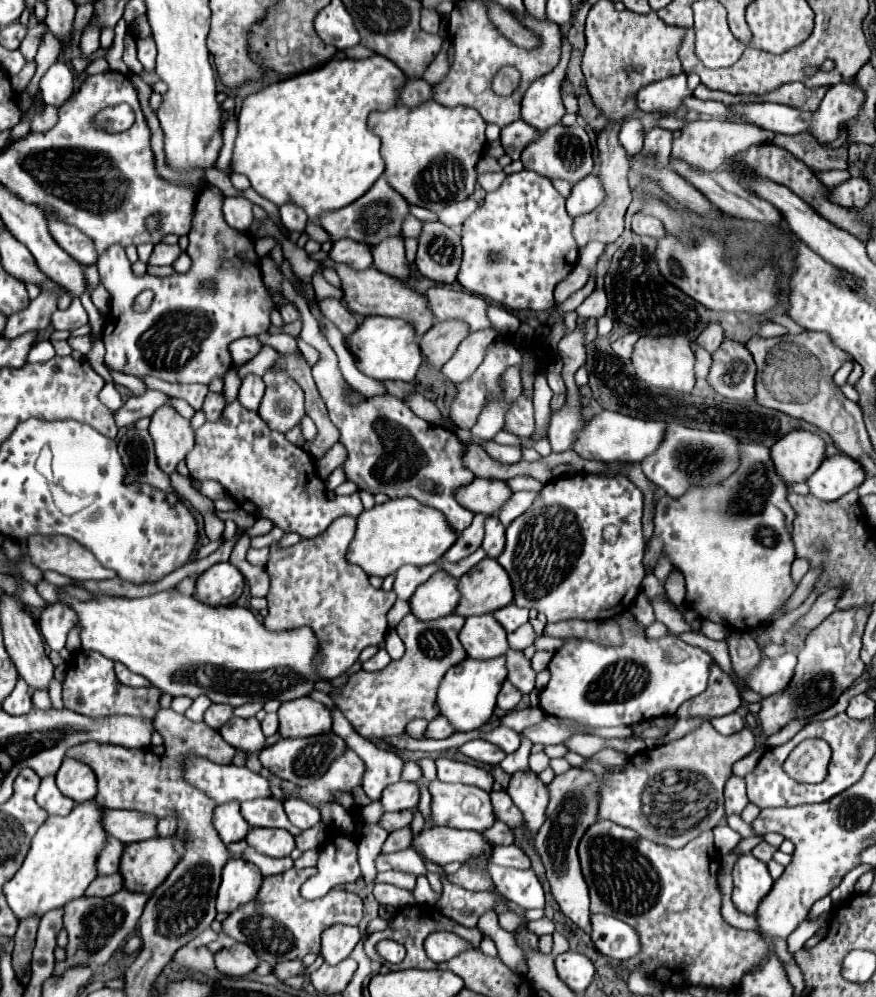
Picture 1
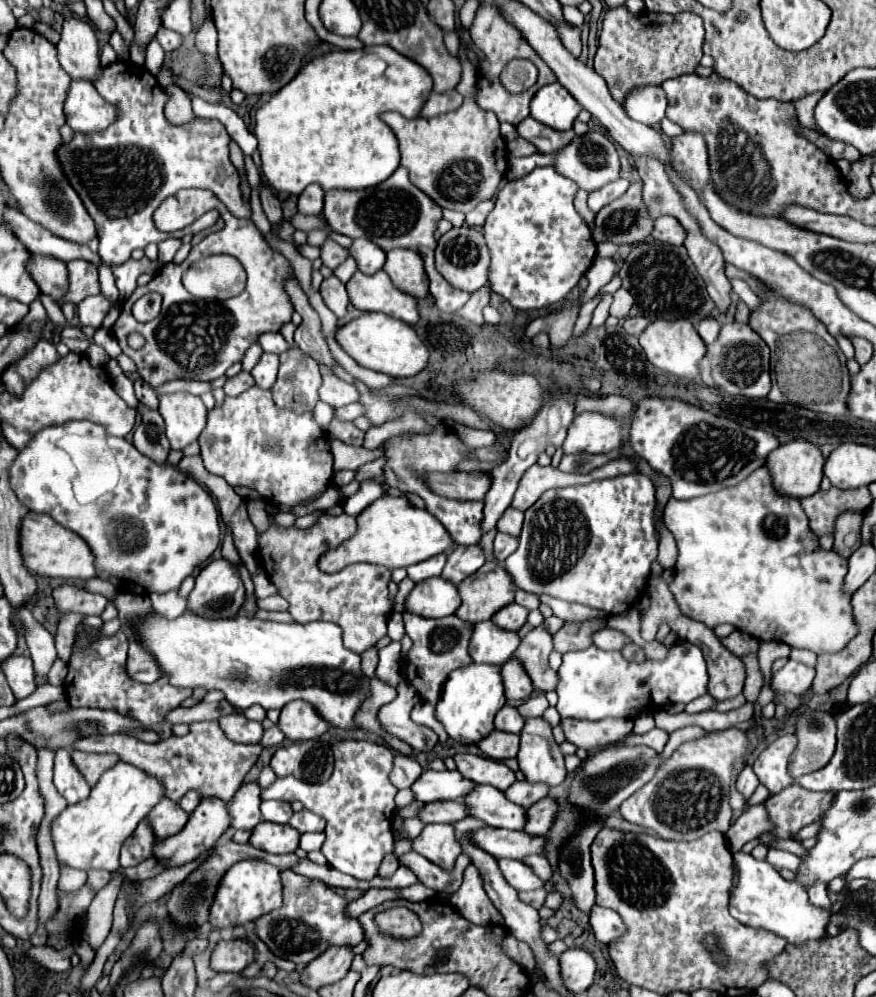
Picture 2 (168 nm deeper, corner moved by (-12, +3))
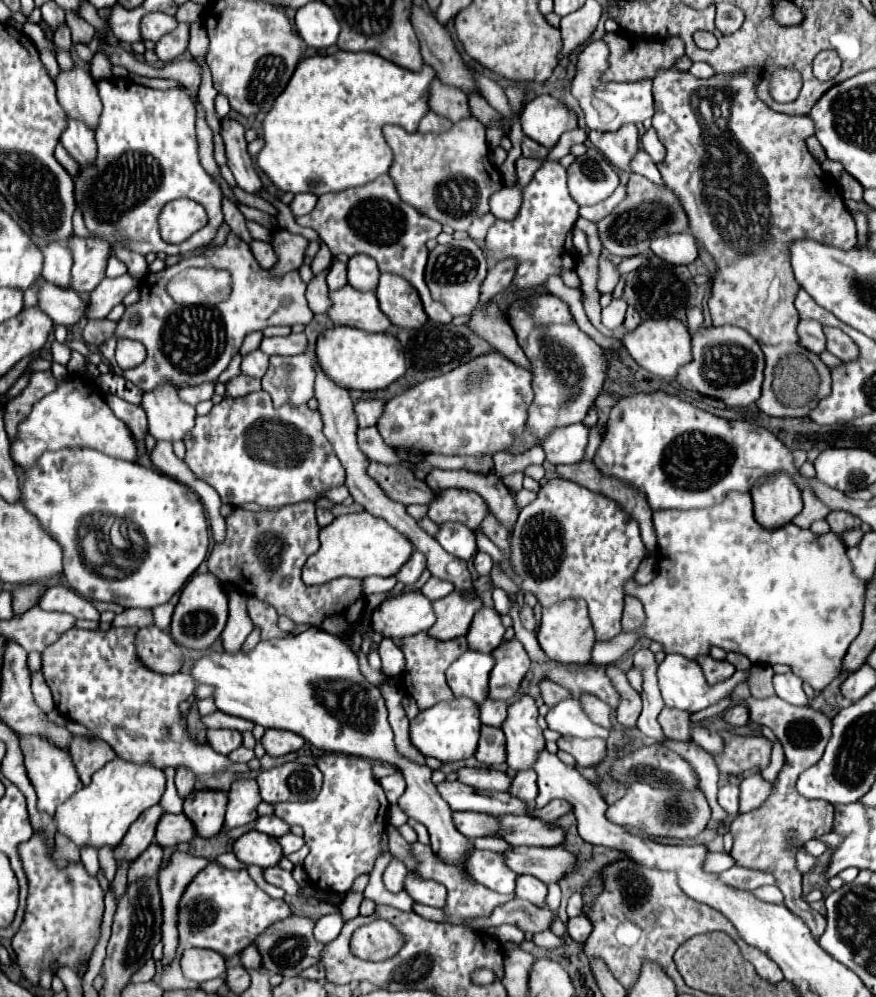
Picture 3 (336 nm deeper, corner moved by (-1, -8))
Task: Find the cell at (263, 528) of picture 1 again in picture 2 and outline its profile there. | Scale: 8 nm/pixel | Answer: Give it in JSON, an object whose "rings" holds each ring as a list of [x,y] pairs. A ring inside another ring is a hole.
{"rings":[[[329,485],[328,489],[314,502],[309,503],[307,506],[297,506],[292,510],[296,517],[302,517],[313,513],[317,510],[326,511],[333,507],[340,499],[340,488],[336,485]]]}

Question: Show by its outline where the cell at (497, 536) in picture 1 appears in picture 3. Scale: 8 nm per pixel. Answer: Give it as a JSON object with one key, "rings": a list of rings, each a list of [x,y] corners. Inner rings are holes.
{"rings":[[[477,552],[477,556],[475,556],[475,570],[479,572],[479,574],[489,574],[491,572],[491,568],[493,568],[493,560],[491,560],[491,556],[489,554],[483,554],[483,552]]]}

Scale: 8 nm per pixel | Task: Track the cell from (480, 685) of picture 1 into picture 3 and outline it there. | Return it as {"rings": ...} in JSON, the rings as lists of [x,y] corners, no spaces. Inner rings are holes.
{"rings":[[[455,698],[451,702],[439,702],[439,706],[433,706],[431,710],[419,712],[419,716],[411,720],[409,736],[411,744],[425,758],[437,758],[441,762],[457,762],[467,760],[475,754],[479,728],[481,728],[479,706],[467,698]]]}

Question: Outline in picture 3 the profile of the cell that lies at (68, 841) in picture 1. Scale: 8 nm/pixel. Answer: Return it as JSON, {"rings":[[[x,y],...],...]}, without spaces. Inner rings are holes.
{"rings":[[[113,758],[93,774],[89,786],[83,786],[75,792],[65,804],[59,806],[55,814],[57,830],[69,836],[77,846],[91,844],[95,848],[111,844],[117,846],[129,826],[145,812],[147,808],[159,804],[165,792],[165,772],[153,764],[137,764],[123,758]]]}

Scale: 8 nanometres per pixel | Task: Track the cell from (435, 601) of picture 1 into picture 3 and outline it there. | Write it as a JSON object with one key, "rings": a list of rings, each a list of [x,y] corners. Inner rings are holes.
{"rings":[[[409,592],[381,602],[373,610],[371,626],[385,638],[405,638],[427,632],[435,624],[431,600],[421,592]]]}

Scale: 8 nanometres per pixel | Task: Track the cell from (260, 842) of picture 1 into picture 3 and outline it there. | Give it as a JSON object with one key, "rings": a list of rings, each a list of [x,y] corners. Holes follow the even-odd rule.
{"rings":[[[251,830],[233,842],[233,854],[245,866],[255,864],[261,868],[271,868],[277,866],[283,856],[283,850],[275,838]]]}

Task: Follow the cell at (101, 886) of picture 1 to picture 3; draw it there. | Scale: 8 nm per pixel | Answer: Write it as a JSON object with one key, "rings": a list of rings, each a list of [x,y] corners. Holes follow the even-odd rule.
{"rings":[[[151,842],[149,848],[143,854],[139,854],[139,858],[135,858],[131,862],[129,874],[127,874],[129,882],[135,882],[143,876],[157,876],[161,862],[163,862],[163,848],[155,842]]]}

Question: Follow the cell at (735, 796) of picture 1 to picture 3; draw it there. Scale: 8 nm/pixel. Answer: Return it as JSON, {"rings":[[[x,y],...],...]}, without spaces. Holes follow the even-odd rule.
{"rings":[[[733,784],[719,788],[717,802],[729,816],[737,816],[737,812],[739,812],[739,788]]]}

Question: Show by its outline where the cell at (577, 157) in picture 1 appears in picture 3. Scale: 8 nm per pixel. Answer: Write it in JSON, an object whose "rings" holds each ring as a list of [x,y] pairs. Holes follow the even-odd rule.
{"rings":[[[595,148],[579,156],[569,168],[569,194],[579,206],[593,206],[609,198],[619,186],[615,168]]]}

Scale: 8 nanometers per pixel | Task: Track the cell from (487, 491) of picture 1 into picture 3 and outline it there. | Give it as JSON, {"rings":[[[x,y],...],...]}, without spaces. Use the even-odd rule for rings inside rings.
{"rings":[[[369,462],[367,474],[381,486],[381,490],[395,502],[405,506],[409,504],[429,504],[435,498],[435,492],[423,480],[417,480],[411,470],[401,466],[387,466],[379,462]]]}

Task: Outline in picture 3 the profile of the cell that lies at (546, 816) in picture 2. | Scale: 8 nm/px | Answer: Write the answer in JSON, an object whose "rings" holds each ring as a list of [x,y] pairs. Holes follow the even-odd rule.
{"rings":[[[551,800],[541,810],[529,810],[531,816],[539,816],[539,818],[543,818],[547,822],[555,822],[559,816],[563,816],[567,812],[571,812],[571,804],[567,800]]]}

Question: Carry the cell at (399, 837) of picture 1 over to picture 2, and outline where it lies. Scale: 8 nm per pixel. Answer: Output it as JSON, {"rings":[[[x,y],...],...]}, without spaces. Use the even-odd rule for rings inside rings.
{"rings":[[[388,853],[388,855],[384,857],[384,861],[382,861],[382,865],[380,865],[380,873],[378,873],[378,875],[382,875],[382,877],[392,875],[398,867],[400,867],[400,863],[398,863],[396,855],[394,855],[394,853]]]}

